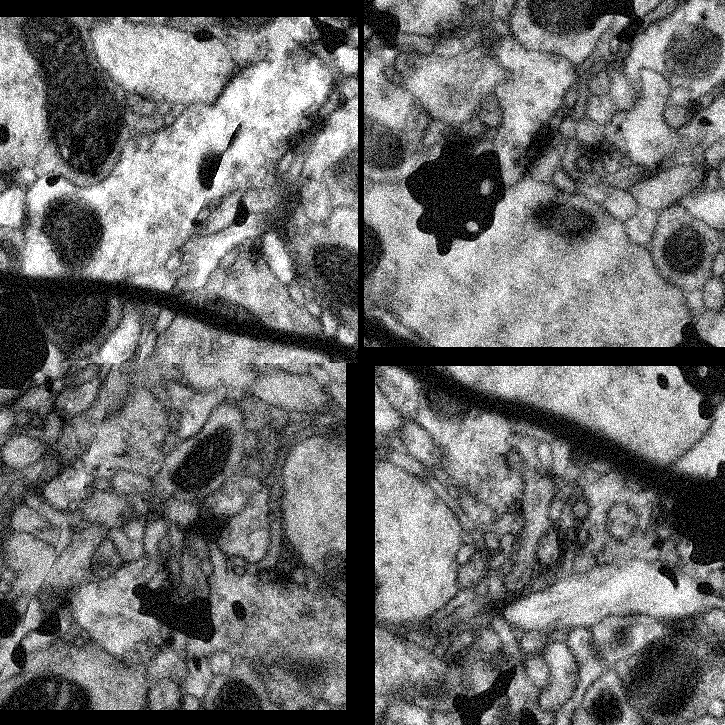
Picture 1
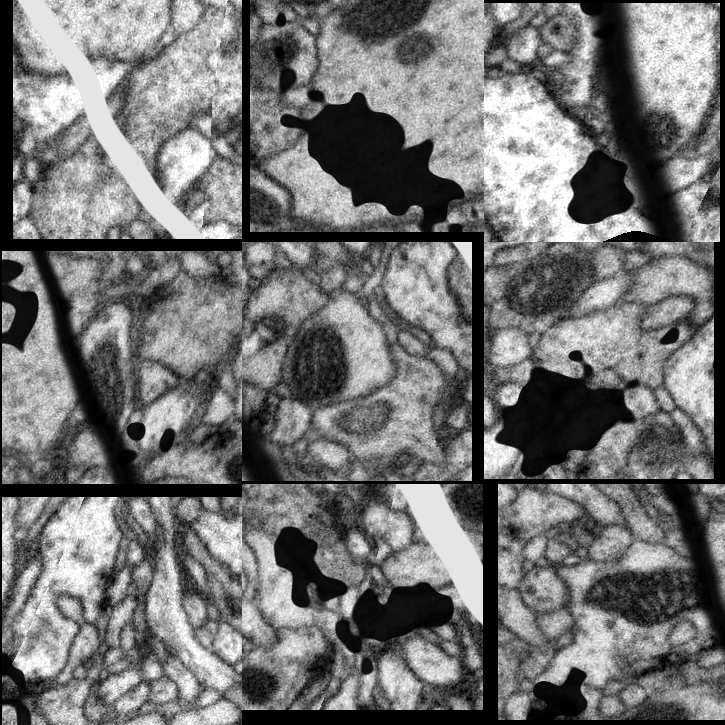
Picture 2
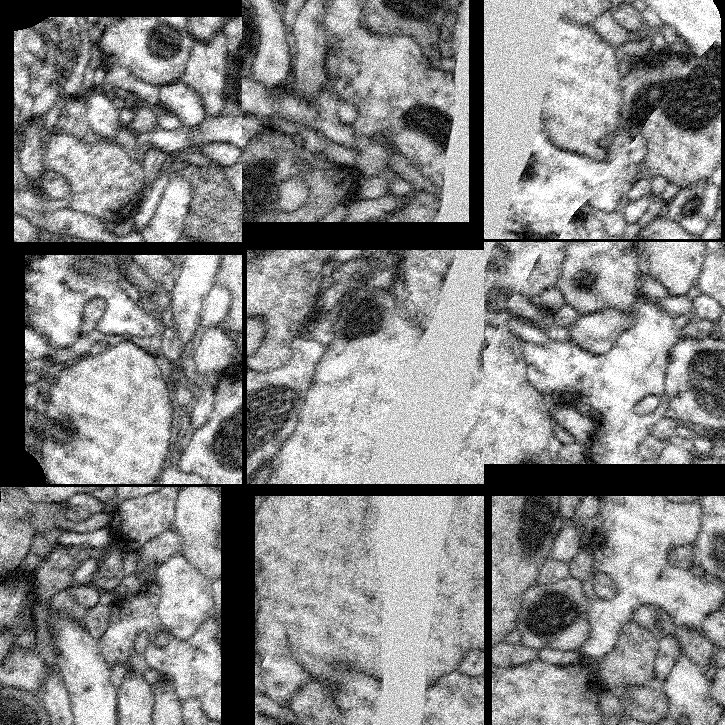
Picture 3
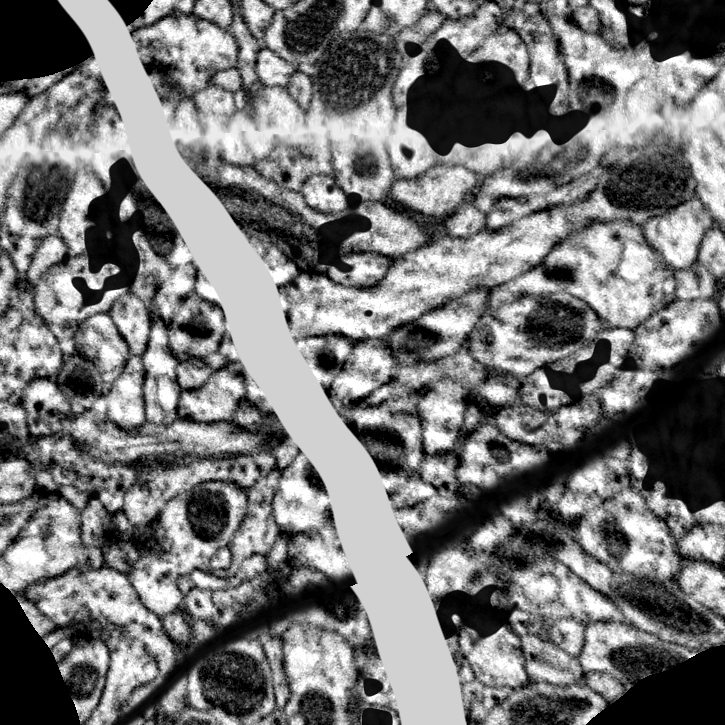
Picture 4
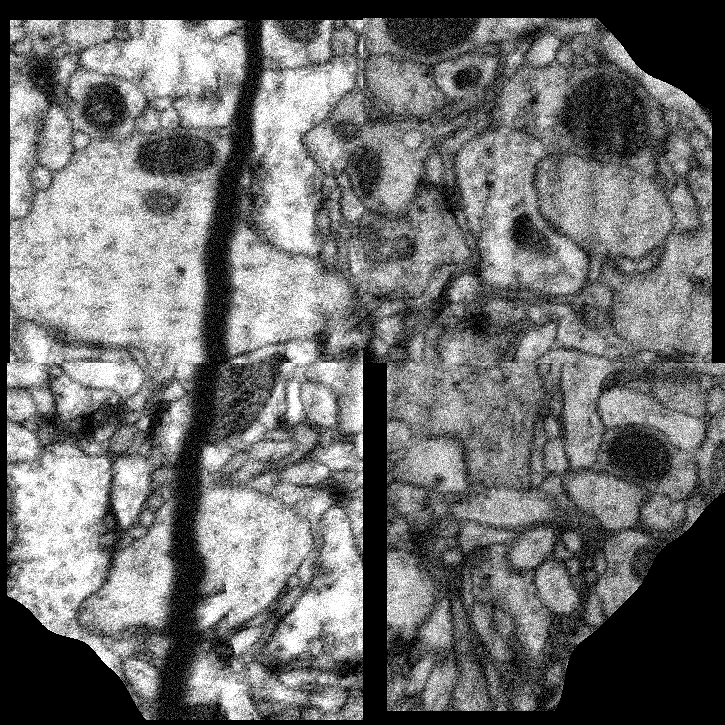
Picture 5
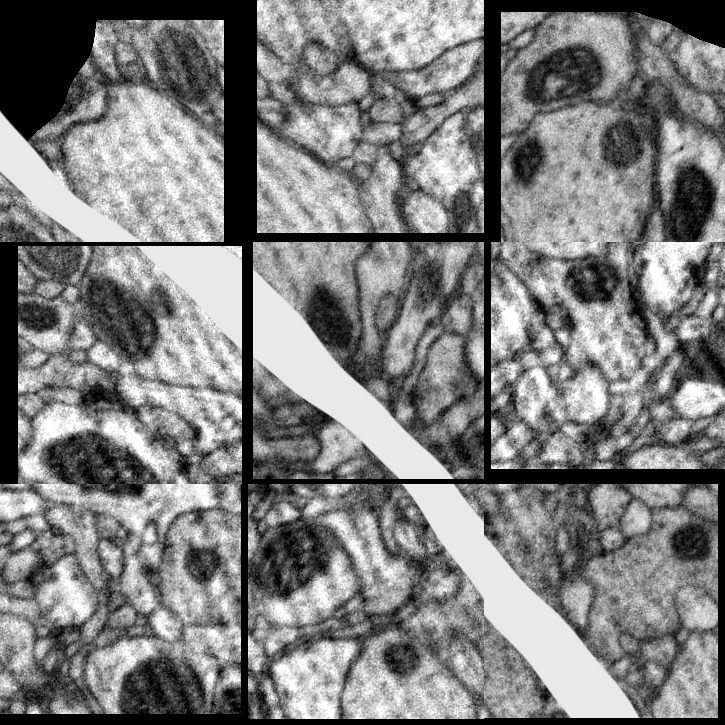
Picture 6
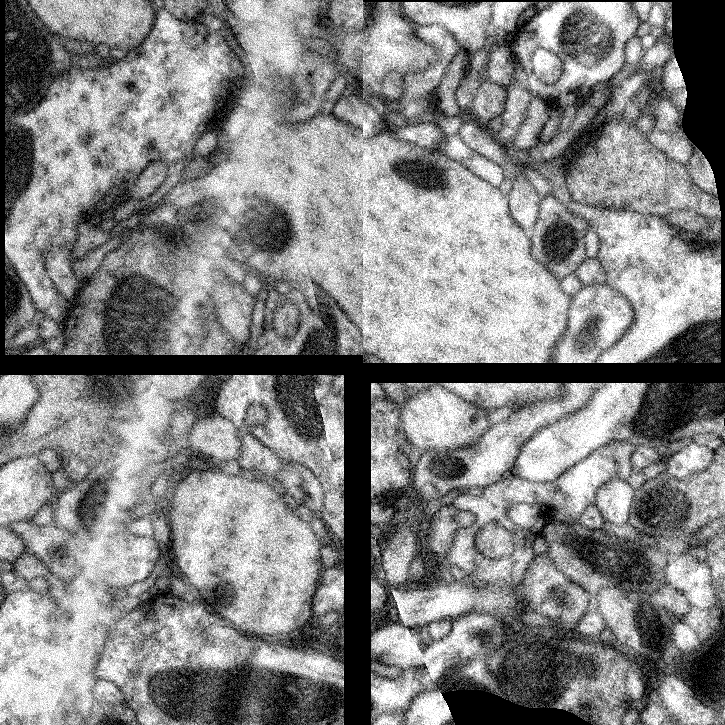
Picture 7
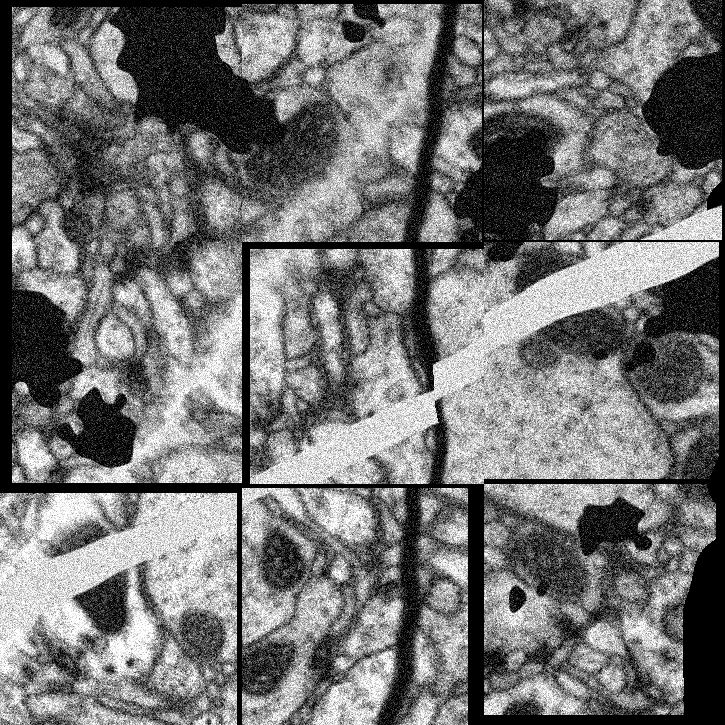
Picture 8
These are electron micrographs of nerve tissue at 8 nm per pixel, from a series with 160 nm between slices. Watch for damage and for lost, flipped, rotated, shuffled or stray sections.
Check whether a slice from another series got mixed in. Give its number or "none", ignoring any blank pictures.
4

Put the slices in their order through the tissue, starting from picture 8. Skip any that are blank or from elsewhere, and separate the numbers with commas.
8, 6, 2, 5, 3, 1, 7

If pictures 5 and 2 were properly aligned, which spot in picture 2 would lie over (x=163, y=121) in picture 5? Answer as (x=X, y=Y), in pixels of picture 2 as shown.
(x=641, y=702)

